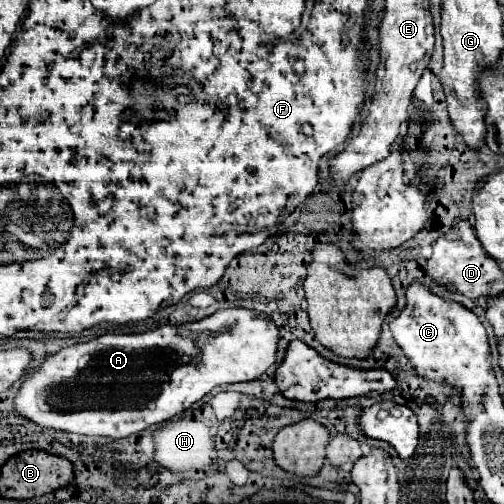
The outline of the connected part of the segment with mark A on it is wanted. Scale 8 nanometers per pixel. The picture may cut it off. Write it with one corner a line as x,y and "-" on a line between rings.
221,309
195,323
175,327
163,325
145,333
107,333
93,341
77,343
49,355
31,373
31,377
21,383
21,389
13,399
15,413
45,429
123,439
183,413
217,385
257,379
275,363
277,341
277,325
265,315
249,309

